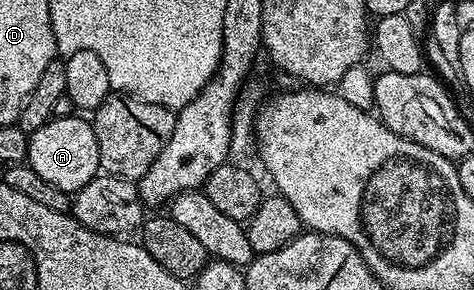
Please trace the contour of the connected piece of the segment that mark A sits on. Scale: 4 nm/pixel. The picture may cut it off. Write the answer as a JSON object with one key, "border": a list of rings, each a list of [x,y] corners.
{"border":[[[81,116],[73,118],[51,118],[41,128],[29,135],[30,143],[26,153],[26,162],[48,184],[60,188],[65,194],[77,194],[84,184],[100,173],[98,164],[98,145],[96,132],[89,121]]]}

